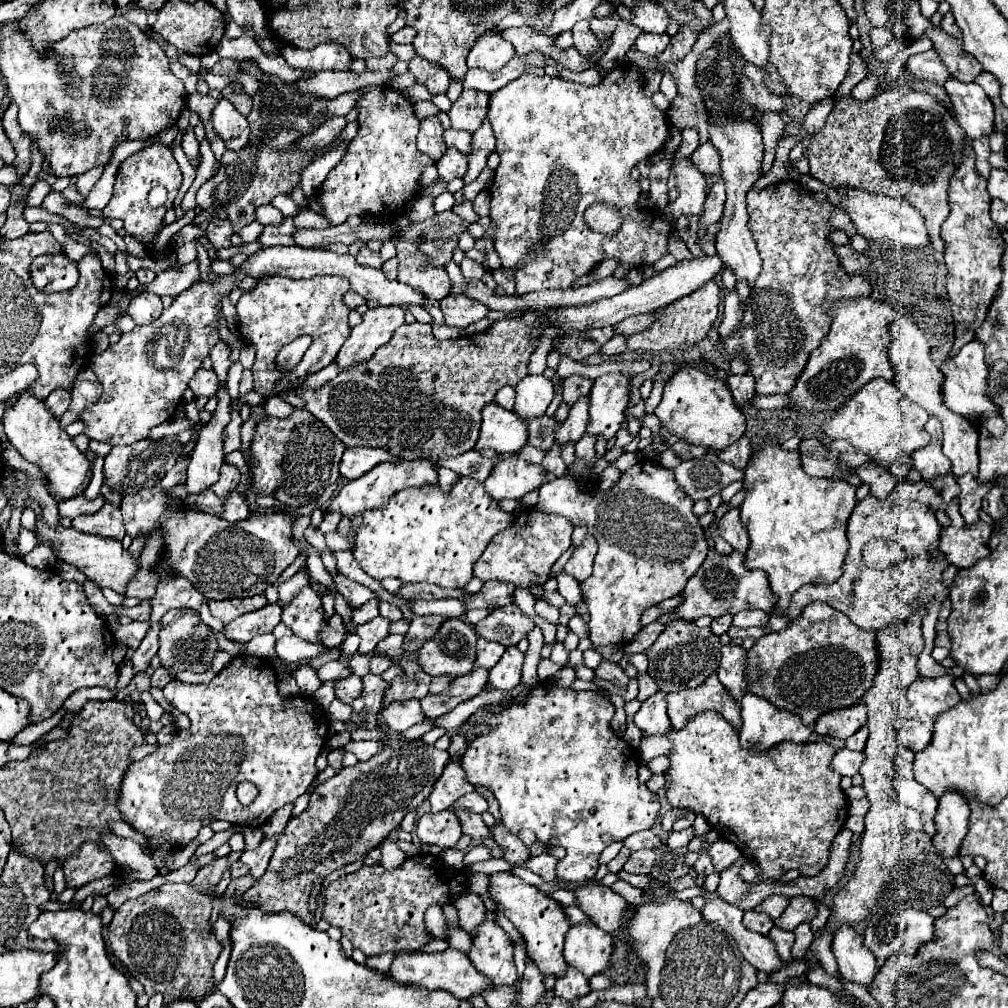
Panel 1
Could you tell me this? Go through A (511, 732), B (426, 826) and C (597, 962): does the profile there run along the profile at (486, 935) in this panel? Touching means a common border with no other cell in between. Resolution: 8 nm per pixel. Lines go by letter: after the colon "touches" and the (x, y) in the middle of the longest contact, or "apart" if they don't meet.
A: apart
B: apart
C: apart

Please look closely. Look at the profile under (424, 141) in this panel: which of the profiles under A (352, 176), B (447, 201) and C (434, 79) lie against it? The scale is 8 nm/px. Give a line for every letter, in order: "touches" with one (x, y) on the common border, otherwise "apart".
A: touches (418, 149)
B: apart
C: apart

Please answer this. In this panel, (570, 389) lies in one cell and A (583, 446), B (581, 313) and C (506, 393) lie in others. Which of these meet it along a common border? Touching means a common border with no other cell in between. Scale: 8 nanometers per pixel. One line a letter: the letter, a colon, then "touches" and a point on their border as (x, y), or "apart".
A: apart
B: apart
C: apart

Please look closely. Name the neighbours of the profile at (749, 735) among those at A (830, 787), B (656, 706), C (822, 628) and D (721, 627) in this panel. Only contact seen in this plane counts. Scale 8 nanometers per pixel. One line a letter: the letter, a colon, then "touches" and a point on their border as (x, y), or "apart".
A: touches (767, 749)
B: apart
C: touches (781, 708)
D: apart

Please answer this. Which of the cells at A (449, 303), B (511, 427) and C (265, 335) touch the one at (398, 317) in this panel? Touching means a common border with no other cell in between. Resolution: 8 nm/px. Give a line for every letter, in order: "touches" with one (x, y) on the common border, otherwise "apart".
A: apart
B: apart
C: touches (342, 344)

